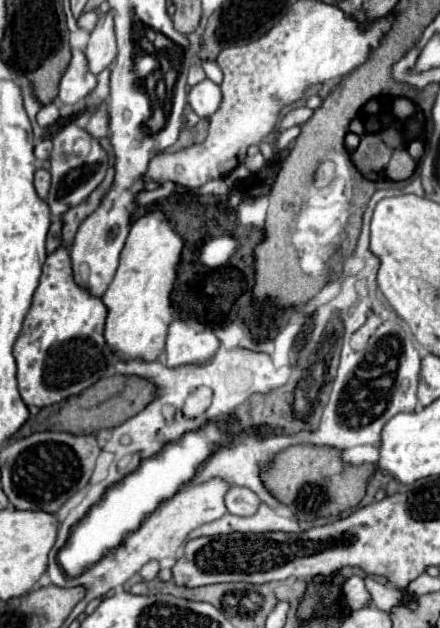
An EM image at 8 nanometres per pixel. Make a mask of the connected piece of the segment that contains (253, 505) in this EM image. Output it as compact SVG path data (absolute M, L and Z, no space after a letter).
M233 486L225 494L225 506L235 516L253 516L259 510L261 500L253 490L243 486Z

